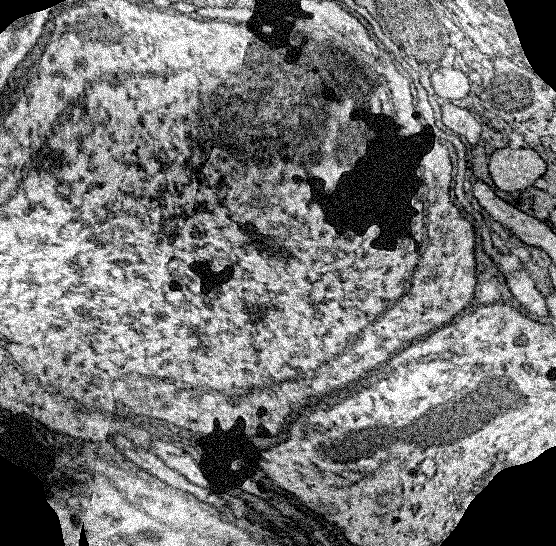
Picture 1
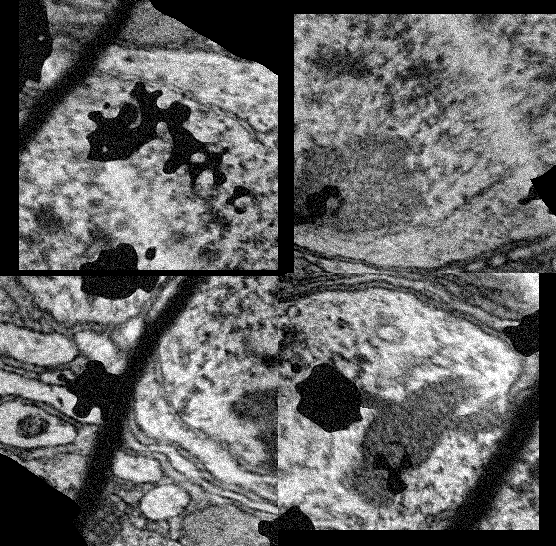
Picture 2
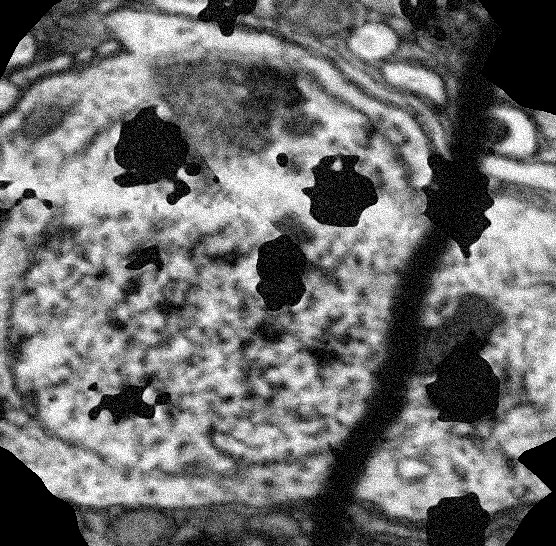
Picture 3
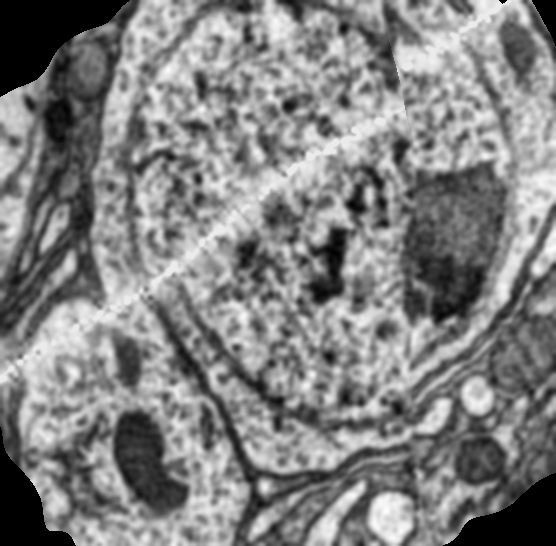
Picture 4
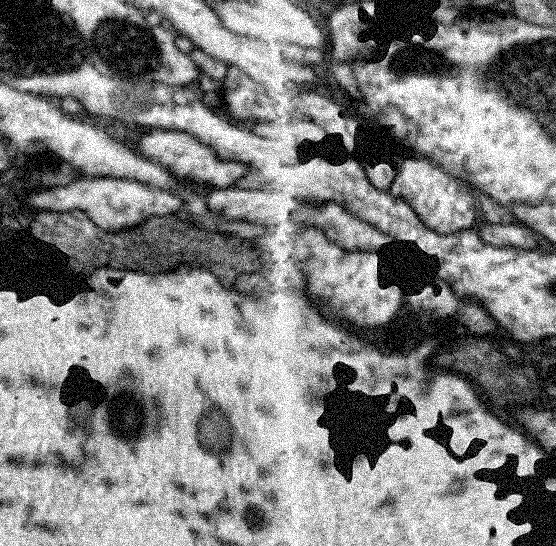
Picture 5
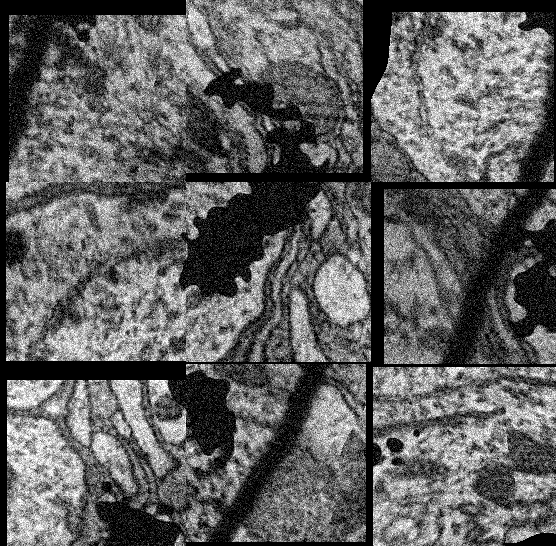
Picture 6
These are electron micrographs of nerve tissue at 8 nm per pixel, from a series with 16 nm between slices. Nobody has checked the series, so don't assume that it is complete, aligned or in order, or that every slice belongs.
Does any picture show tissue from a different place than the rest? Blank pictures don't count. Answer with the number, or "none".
5

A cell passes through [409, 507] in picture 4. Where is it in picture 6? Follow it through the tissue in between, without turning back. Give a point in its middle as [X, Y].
[342, 292]

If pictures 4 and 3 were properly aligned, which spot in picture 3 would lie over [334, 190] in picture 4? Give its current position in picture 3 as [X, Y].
[223, 282]

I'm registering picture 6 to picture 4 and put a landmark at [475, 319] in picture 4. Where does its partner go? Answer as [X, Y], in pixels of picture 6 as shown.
[233, 121]

